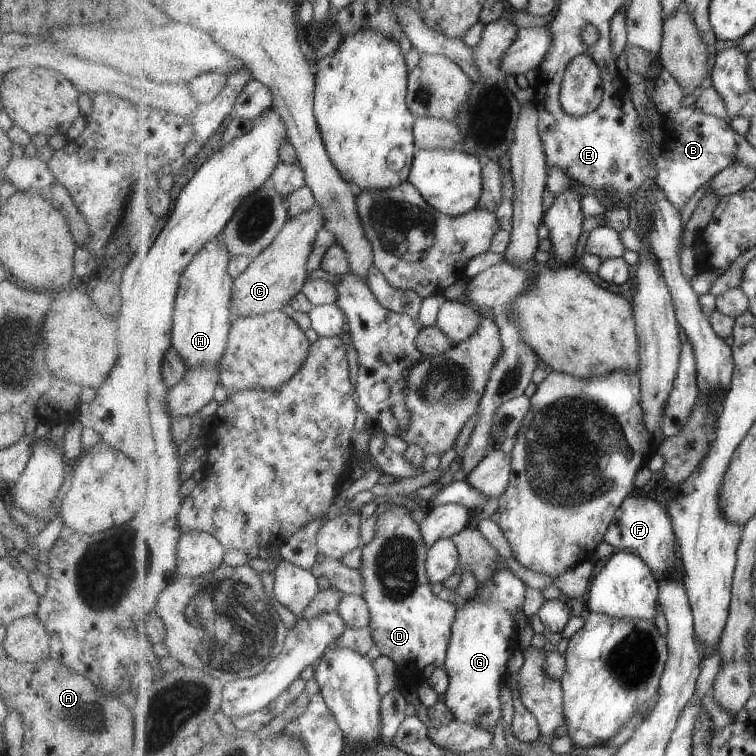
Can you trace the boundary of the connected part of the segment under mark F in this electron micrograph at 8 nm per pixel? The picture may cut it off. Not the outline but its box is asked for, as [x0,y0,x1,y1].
[605,490,682,584]

